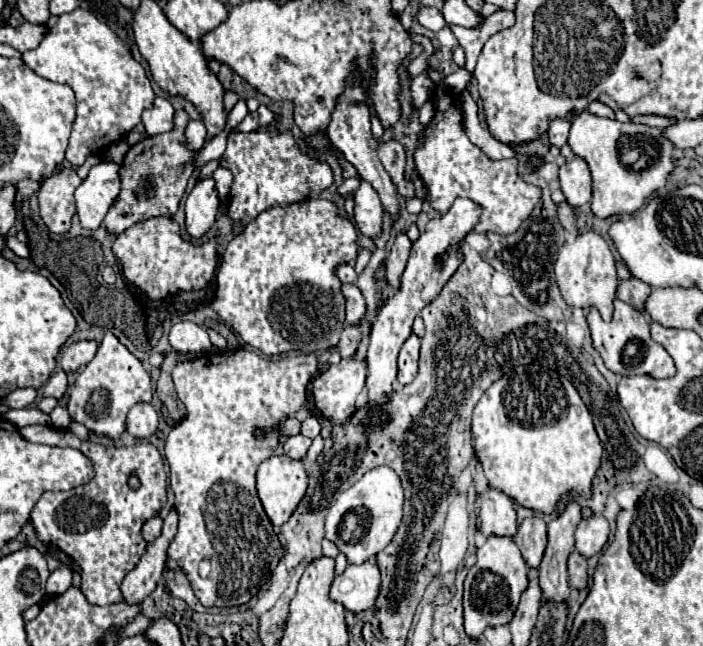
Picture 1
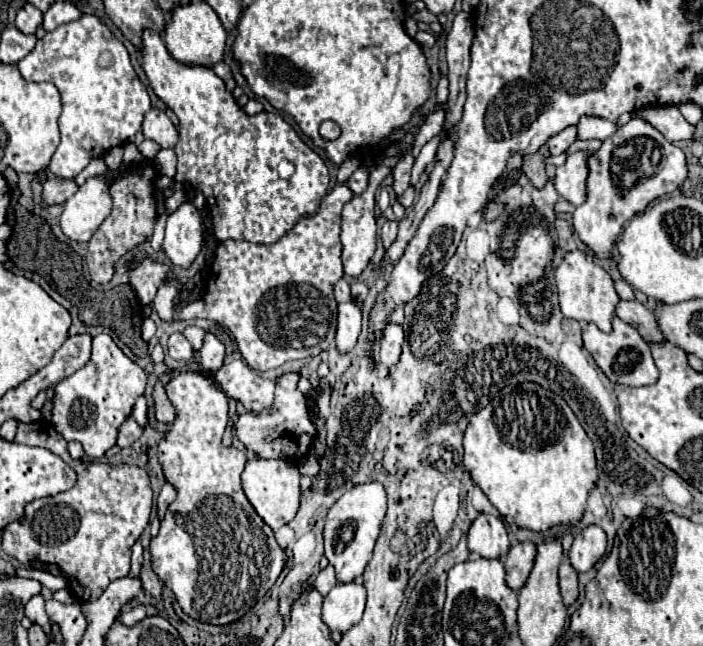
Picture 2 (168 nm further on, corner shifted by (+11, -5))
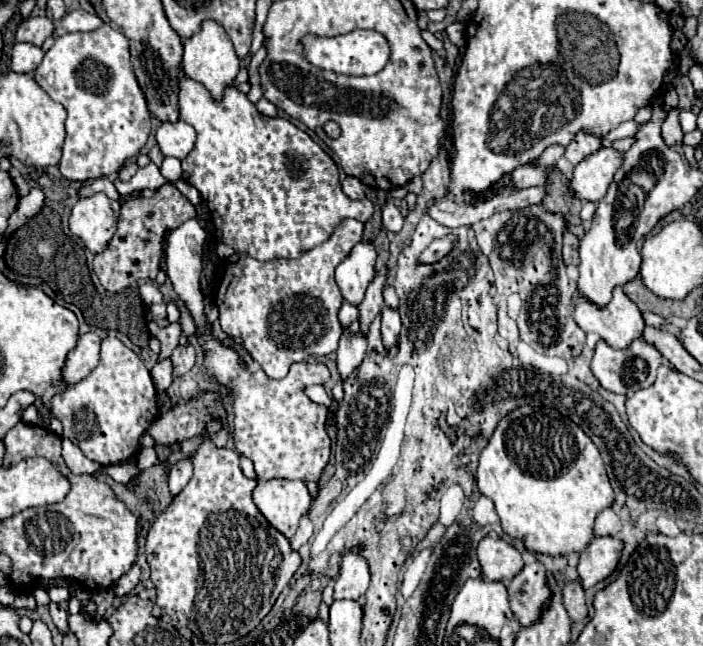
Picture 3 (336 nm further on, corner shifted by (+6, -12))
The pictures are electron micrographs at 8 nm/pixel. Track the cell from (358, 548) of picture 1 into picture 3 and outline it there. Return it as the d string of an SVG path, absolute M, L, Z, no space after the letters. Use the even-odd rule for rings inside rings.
M352 546L344 552L340 562L340 574L334 580L334 598L348 598L358 600L370 584L370 566L366 558L362 556L364 546Z

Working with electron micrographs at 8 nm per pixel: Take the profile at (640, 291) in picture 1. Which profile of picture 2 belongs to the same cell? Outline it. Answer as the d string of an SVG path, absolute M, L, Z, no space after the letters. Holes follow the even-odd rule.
M619 301L617 317L635 327L647 343L665 343L655 313L643 307L639 301Z

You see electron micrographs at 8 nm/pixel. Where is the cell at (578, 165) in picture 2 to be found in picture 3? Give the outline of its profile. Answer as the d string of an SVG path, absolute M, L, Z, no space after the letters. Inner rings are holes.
M600 148L574 168L574 174L568 182L570 192L574 192L574 196L578 196L580 200L600 202L606 196L612 176L620 168L620 164L620 152L612 148Z

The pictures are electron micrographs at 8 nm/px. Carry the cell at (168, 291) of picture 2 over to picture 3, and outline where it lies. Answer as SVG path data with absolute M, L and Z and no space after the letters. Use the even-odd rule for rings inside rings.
M190 344L188 346L176 346L170 358L172 358L172 364L174 364L174 376L182 376L194 366L196 352Z

